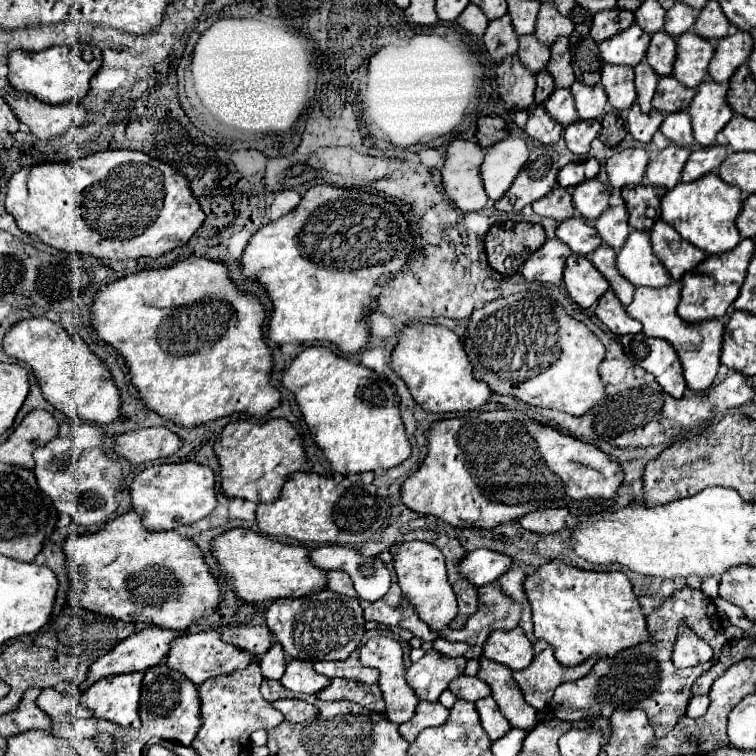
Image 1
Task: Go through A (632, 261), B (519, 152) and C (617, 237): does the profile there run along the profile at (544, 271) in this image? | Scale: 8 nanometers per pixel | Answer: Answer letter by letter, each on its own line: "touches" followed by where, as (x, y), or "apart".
A: apart
B: apart
C: apart

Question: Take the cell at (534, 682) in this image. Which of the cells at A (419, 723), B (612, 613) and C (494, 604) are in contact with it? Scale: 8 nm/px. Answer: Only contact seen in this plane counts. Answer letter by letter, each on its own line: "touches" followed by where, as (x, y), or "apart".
A: apart
B: touches (569, 666)
C: apart

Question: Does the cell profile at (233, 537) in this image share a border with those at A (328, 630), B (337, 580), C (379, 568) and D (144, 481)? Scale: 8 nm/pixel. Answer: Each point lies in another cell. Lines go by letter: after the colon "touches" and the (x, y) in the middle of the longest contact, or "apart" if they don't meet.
A: touches (295, 597)
B: touches (326, 579)
C: touches (315, 563)
D: apart

